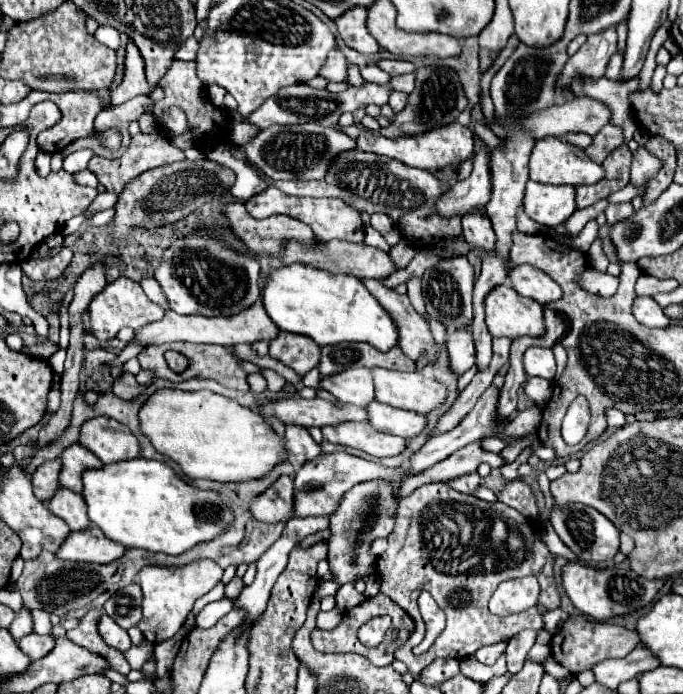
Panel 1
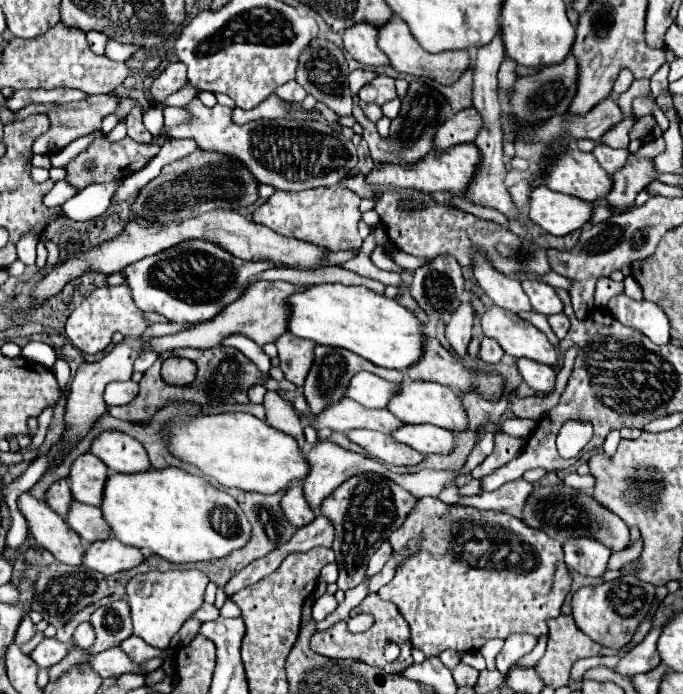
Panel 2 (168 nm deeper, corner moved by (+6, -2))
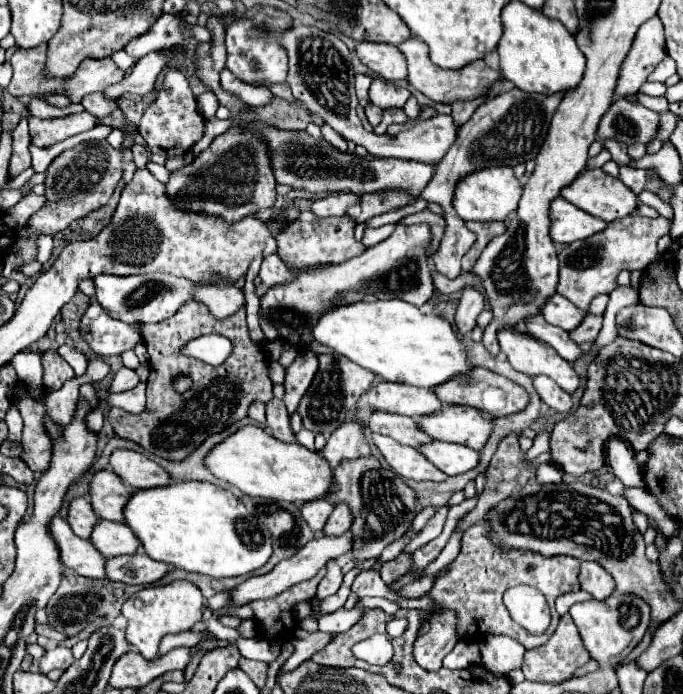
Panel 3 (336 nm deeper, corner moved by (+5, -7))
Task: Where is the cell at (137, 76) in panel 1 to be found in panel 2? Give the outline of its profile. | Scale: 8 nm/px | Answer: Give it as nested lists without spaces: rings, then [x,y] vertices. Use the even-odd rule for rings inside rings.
[[[108,94],[92,95],[87,99],[71,102],[63,105],[45,105],[45,103],[31,103],[19,111],[15,111],[15,119],[23,119],[23,117],[29,117],[31,113],[47,113],[49,119],[51,119],[51,127],[45,135],[41,135],[37,141],[35,141],[35,153],[43,153],[43,155],[53,155],[57,151],[61,151],[63,147],[67,147],[71,141],[75,141],[77,137],[83,137],[83,135],[89,135],[91,131],[99,129],[104,117],[115,113],[119,100]]]

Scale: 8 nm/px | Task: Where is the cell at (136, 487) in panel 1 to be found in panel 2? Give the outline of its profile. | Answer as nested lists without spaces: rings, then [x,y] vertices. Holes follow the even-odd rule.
[[[177,467],[109,475],[103,487],[101,511],[115,539],[171,563],[209,561],[229,555],[243,547],[251,535],[247,517],[229,493]]]

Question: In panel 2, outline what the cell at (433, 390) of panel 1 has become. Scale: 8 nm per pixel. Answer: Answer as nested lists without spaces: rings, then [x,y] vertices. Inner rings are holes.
[[[403,381],[397,385],[399,391],[391,395],[391,403],[387,403],[387,409],[401,419],[403,423],[431,423],[449,431],[455,429],[465,429],[467,425],[467,415],[461,405],[459,395],[455,395],[449,387],[443,387],[439,383],[425,383],[425,381]]]

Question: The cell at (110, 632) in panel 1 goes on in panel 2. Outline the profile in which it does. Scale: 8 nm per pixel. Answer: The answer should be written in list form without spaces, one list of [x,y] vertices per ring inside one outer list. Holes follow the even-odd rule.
[[[83,621],[83,623],[75,629],[75,633],[73,633],[73,643],[79,645],[79,647],[85,647],[85,649],[89,649],[89,647],[95,645],[95,631],[93,631],[93,625],[91,625],[89,621]]]

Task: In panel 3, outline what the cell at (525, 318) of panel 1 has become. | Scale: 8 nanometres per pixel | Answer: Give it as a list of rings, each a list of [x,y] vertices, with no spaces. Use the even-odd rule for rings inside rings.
[[[500,330],[498,342],[514,370],[530,378],[544,374],[568,394],[578,390],[580,376],[576,374],[572,364],[560,358],[554,348],[548,348],[548,344],[514,330]]]

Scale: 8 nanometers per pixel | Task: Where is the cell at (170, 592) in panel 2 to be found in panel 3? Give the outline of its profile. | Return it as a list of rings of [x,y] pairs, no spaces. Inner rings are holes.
[[[176,580],[166,586],[146,586],[140,592],[132,594],[122,606],[122,616],[128,620],[126,640],[132,646],[136,646],[136,650],[146,660],[152,660],[156,658],[158,644],[166,634],[190,630],[196,622],[202,620],[202,606],[204,606],[204,596],[192,582]]]

